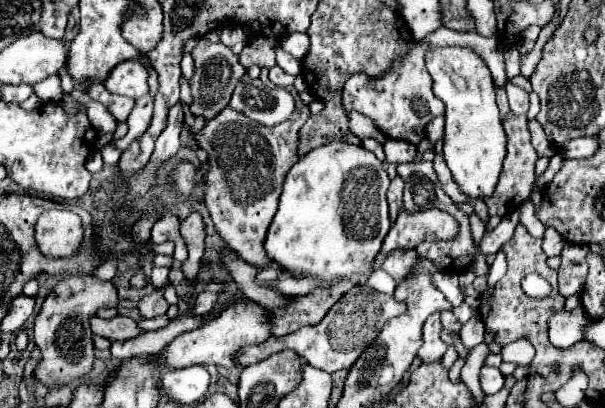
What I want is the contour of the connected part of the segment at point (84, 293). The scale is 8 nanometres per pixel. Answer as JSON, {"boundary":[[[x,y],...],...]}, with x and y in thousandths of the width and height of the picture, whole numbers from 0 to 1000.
{"boundary":[[[155,674],[112,679],[89,699],[56,787],[56,836],[69,860],[69,885],[60,900],[60,919],[69,939],[83,944],[93,934],[116,934],[149,909],[155,885],[149,782],[165,752],[195,752],[195,738],[195,708],[182,689],[165,689]]]}

